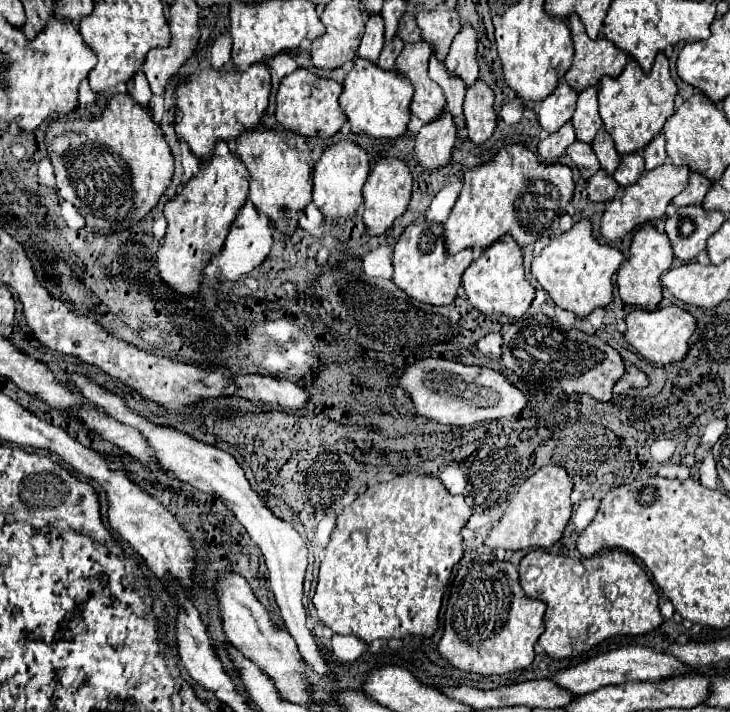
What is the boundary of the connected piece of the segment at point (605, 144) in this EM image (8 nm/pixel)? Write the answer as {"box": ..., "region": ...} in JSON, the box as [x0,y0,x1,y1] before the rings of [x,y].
{"box":[593,130,621,176],"region":[[[601,130],[597,134],[597,138],[593,142],[593,152],[595,152],[595,156],[597,156],[599,164],[601,164],[601,170],[605,170],[605,174],[611,176],[615,172],[615,168],[619,166],[621,158],[619,158],[615,146],[613,146],[611,136],[605,130]]]}

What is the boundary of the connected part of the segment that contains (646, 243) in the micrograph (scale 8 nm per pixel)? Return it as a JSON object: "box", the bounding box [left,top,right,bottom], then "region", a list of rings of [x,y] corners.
{"box":[617,224,673,310],"region":[[[651,224],[639,228],[637,234],[633,236],[633,242],[629,248],[629,258],[617,272],[617,290],[619,290],[621,300],[629,306],[655,310],[663,298],[659,276],[663,272],[667,272],[671,268],[671,264],[673,264],[673,248],[669,248],[669,240],[665,240],[663,232],[659,232]]]}

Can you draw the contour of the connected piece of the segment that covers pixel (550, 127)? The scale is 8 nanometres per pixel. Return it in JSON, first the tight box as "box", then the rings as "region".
{"box":[539,82,577,134],"region":[[[563,82],[557,86],[553,96],[547,96],[539,106],[539,124],[545,132],[553,134],[563,124],[567,124],[575,112],[577,92],[573,92]]]}

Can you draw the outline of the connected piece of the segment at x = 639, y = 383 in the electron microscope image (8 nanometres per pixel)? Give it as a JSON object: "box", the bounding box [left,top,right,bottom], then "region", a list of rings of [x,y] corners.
{"box":[623,366,649,388],"region":[[[627,366],[623,378],[625,378],[633,388],[645,388],[645,386],[649,384],[649,378],[647,378],[639,368],[635,368],[635,366]]]}

